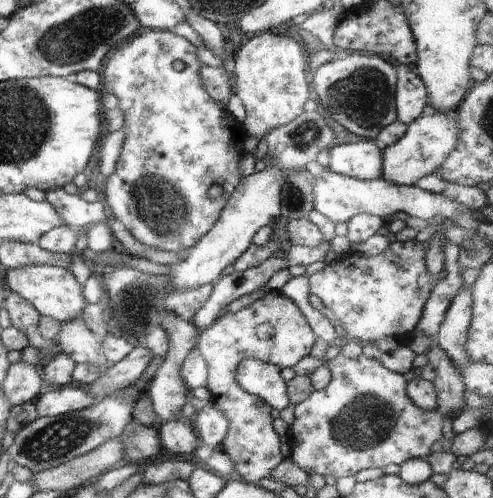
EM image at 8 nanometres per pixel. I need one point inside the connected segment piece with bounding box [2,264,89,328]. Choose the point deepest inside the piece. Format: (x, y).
(55, 292)

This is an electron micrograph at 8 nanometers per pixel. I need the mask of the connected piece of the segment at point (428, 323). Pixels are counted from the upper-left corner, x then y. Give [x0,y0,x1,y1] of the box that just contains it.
[415,237,464,337]

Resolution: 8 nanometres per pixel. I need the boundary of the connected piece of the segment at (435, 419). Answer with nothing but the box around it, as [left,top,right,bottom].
[286,353,443,479]

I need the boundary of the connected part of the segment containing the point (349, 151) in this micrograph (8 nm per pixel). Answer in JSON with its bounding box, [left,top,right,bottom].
[329,139,382,180]

